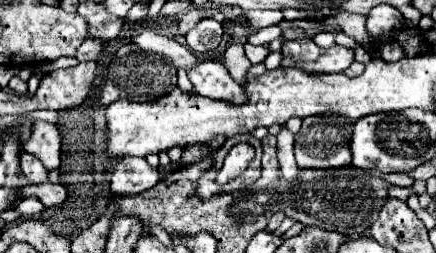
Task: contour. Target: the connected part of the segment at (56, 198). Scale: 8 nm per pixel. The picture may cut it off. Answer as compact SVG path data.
M37 184L37 186L25 186L23 196L37 196L45 206L59 206L67 200L69 192L61 184Z

